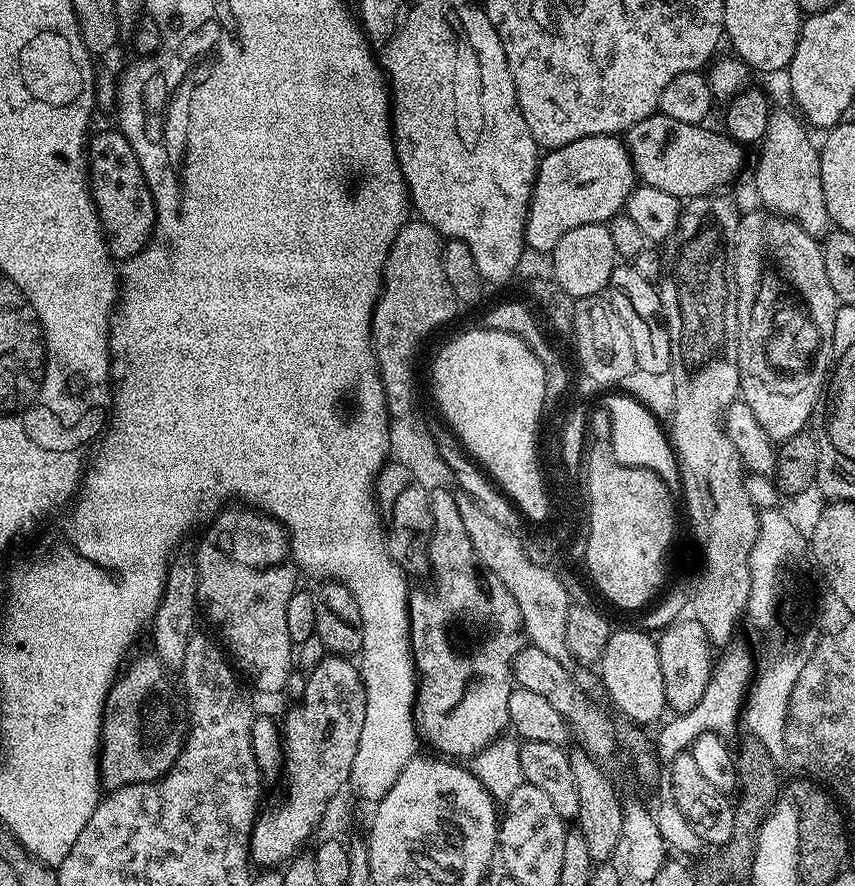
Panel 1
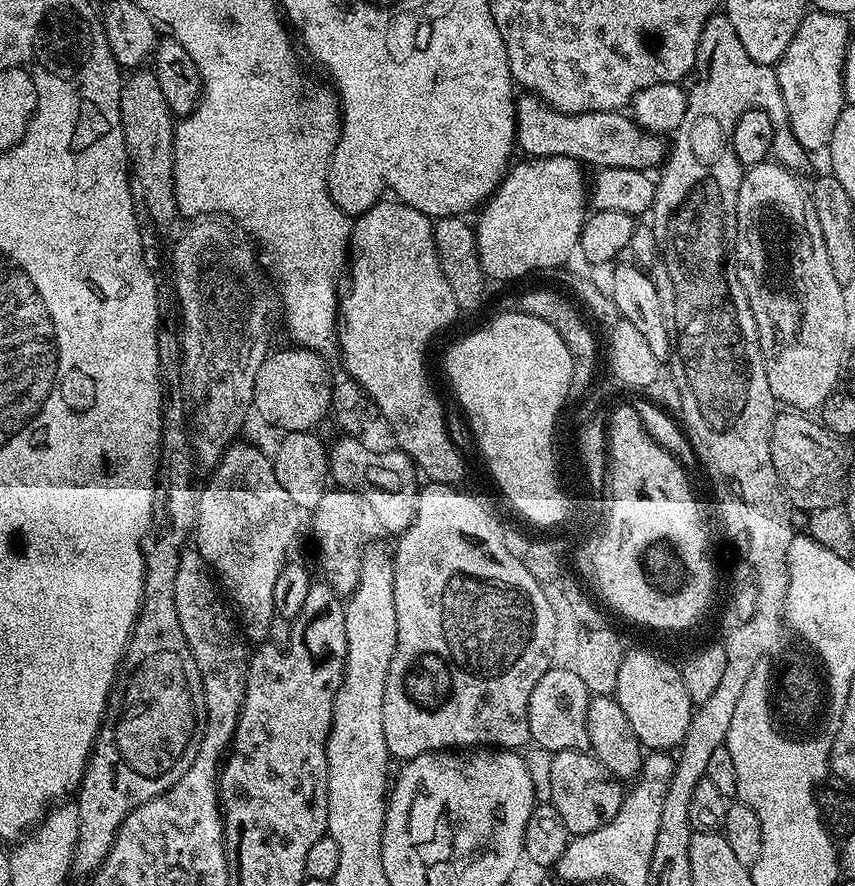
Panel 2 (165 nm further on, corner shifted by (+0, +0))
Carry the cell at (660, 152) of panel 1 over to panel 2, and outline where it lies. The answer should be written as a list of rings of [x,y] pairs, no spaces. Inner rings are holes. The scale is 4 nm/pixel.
[[[524,94],[524,97],[519,97],[516,100],[516,143],[519,151],[524,151],[523,155],[528,158],[535,158],[537,156],[561,156],[562,158],[574,158],[579,160],[581,165],[589,166],[593,164],[593,169],[599,170],[602,168],[633,168],[639,172],[645,170],[655,169],[657,166],[663,165],[666,159],[666,140],[663,135],[655,132],[646,132],[639,124],[636,123],[635,119],[629,118],[627,115],[624,117],[623,111],[619,112],[560,112],[556,108],[551,108],[545,100],[540,99],[538,96],[531,94]]]

